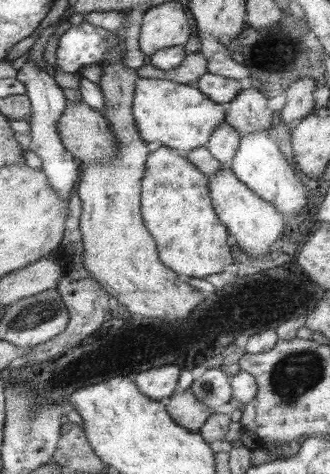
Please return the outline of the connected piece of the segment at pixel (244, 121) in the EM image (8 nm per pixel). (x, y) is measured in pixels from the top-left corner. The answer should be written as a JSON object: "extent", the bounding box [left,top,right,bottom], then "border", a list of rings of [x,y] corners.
{"extent":[226,84,273,137],"border":[[[247,84],[226,109],[226,120],[242,137],[266,128],[273,130],[273,111],[264,89]]]}

